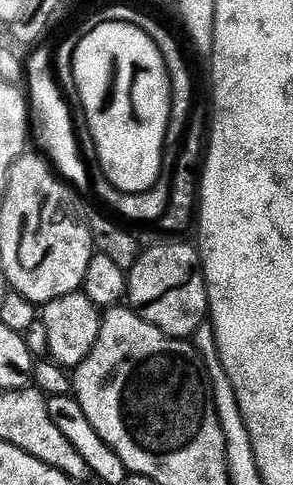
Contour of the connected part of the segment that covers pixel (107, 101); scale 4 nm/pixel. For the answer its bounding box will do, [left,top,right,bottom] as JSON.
[69,25,171,193]

